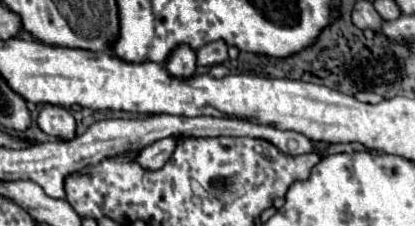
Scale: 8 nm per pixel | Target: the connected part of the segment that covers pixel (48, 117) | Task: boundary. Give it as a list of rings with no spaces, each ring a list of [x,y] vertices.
[[[46,105],[40,111],[38,117],[38,125],[44,133],[60,137],[62,141],[70,141],[76,137],[76,121],[74,117],[62,109],[62,107],[54,107],[54,105]]]

